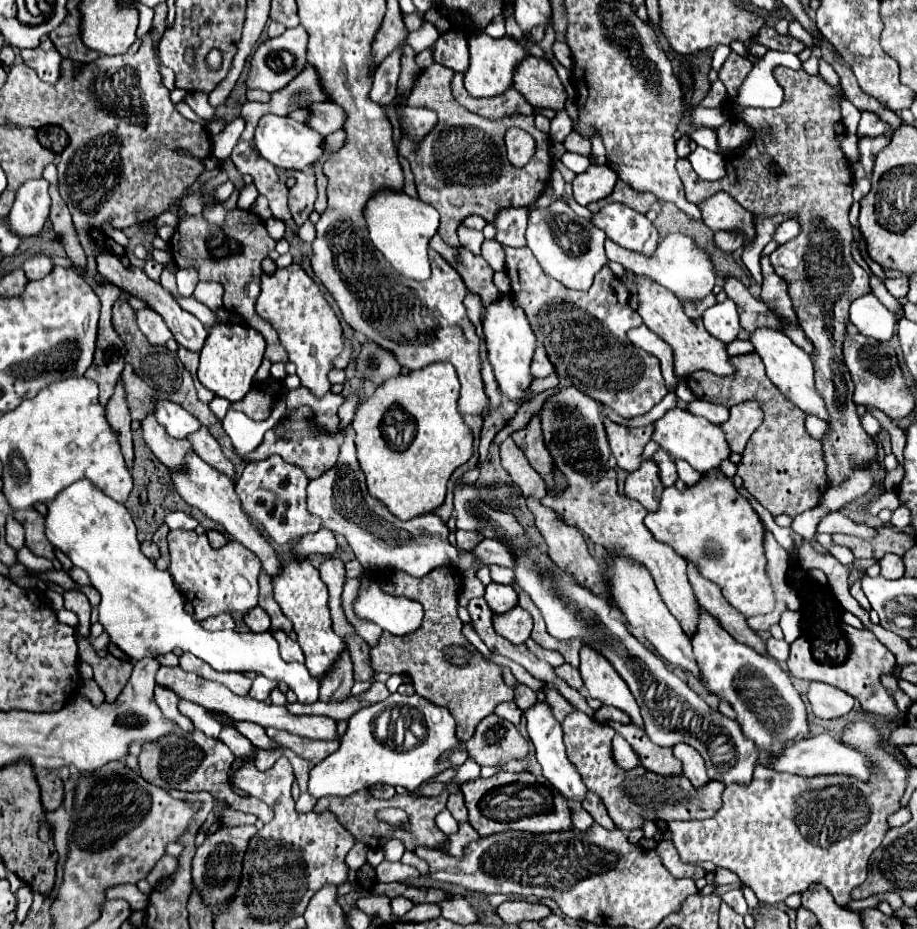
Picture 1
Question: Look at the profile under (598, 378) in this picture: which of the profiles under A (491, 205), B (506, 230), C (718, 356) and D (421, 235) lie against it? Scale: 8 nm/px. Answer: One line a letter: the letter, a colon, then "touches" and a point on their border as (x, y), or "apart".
A: apart
B: touches (514, 247)
C: touches (640, 316)
D: apart

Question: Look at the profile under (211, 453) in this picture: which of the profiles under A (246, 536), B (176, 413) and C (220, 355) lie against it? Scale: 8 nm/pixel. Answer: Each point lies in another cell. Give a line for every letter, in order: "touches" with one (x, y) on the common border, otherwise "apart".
A: touches (213, 467)
B: touches (194, 432)
C: apart

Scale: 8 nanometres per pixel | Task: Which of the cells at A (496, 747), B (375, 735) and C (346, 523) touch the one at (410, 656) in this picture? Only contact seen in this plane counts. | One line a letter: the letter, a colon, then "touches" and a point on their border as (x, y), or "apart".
A: touches (477, 725)
B: touches (445, 708)
C: touches (408, 572)

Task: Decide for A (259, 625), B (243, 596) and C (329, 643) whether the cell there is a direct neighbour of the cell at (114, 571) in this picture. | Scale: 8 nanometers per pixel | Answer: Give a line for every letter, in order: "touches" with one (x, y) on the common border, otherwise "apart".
A: touches (260, 632)
B: touches (171, 576)
C: touches (309, 672)

